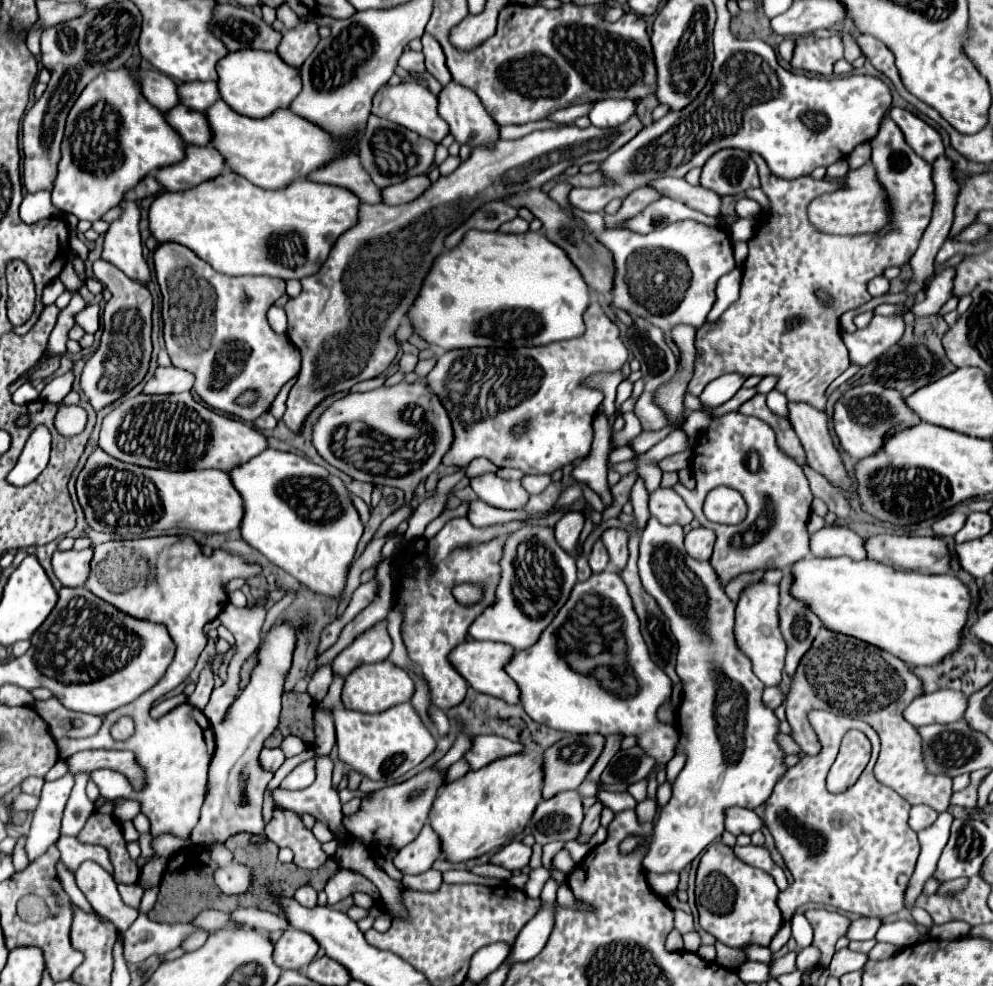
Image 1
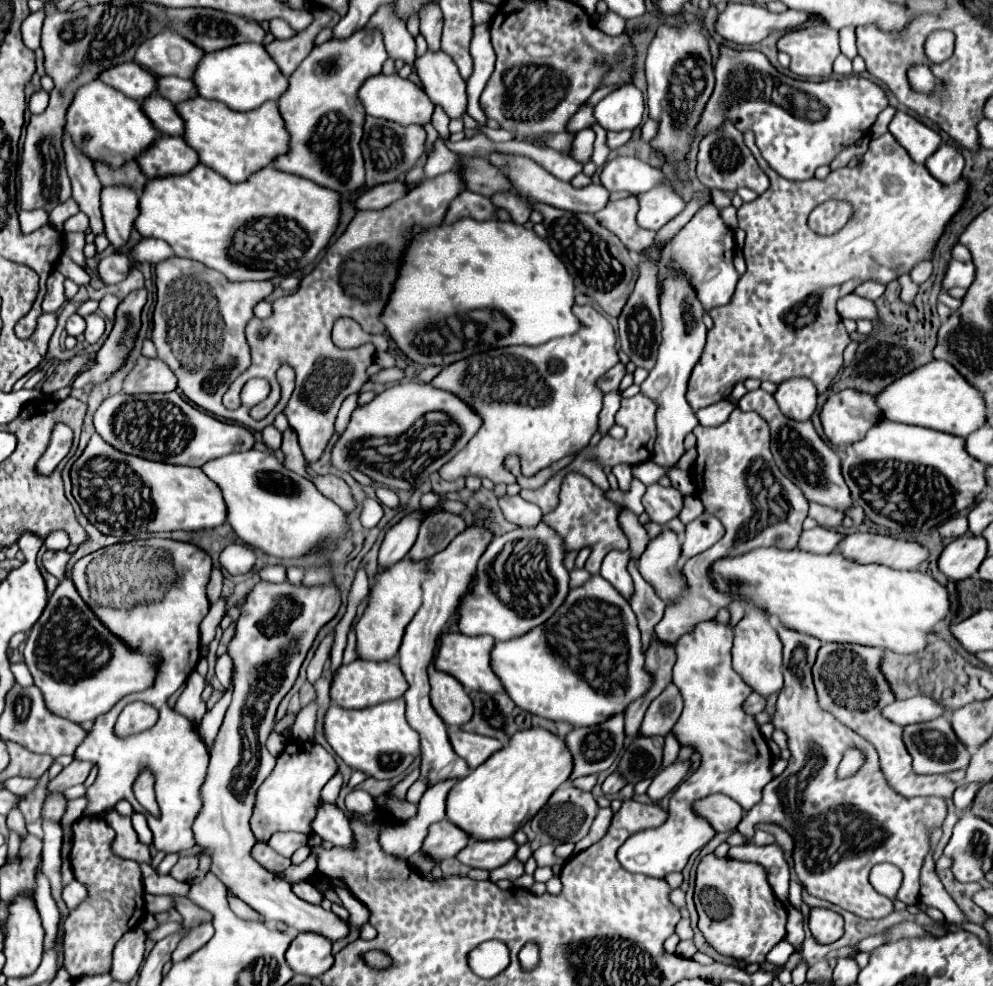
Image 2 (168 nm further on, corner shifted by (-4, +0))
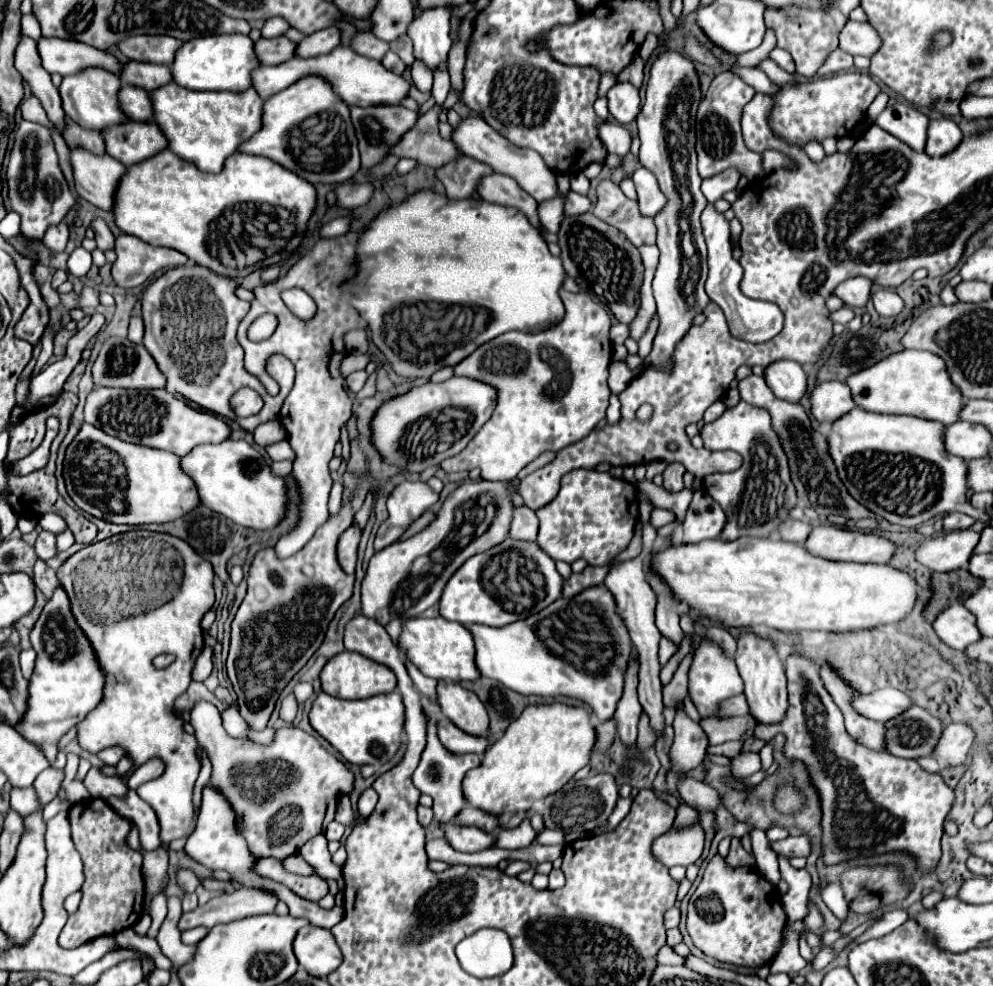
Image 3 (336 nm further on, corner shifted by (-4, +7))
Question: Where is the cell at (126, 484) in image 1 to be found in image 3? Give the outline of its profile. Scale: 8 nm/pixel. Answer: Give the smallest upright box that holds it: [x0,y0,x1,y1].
[64,423,200,525]

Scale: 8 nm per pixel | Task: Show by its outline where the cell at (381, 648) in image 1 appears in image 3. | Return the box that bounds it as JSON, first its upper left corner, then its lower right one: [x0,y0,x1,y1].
[362,481,512,625]

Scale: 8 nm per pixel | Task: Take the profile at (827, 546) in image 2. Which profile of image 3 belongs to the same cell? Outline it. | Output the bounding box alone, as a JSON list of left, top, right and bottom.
[778,519,814,543]

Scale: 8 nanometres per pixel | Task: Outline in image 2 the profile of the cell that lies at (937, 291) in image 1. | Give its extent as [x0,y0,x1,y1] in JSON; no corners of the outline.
[944,260,976,290]

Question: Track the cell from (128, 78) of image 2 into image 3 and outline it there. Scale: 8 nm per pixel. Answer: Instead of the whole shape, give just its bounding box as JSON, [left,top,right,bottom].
[38,37,124,77]

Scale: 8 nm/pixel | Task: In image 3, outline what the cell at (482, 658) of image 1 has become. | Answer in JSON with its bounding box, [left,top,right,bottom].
[400,617,480,681]

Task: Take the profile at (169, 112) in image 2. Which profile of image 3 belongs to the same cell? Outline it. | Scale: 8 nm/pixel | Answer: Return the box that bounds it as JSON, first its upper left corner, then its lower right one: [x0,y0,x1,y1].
[120,85,152,121]

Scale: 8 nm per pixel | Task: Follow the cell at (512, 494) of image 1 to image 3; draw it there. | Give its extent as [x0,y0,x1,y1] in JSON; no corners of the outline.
[510,505,538,541]

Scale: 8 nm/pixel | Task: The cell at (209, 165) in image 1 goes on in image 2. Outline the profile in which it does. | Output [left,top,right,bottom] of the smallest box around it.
[136,134,198,178]

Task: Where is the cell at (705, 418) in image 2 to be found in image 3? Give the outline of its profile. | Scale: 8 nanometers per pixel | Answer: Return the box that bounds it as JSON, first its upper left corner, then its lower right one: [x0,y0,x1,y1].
[704,401,726,423]

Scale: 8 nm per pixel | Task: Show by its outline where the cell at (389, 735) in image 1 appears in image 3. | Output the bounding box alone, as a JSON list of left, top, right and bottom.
[310,693,404,765]

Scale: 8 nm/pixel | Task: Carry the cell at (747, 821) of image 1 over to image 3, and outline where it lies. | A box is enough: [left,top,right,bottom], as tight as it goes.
[678,777,722,813]

